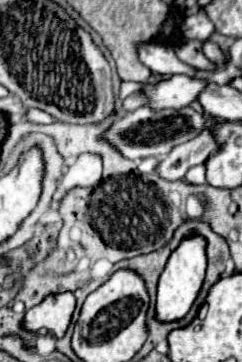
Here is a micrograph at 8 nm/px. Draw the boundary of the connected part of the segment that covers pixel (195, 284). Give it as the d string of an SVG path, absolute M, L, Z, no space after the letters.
M195 236L189 240L183 240L179 244L179 248L171 254L161 278L159 278L159 286L157 286L157 306L155 306L155 318L163 324L167 322L177 322L181 318L187 316L187 312L191 310L193 302L197 300L203 280L205 280L205 266L207 266L207 258L205 258L205 240Z

